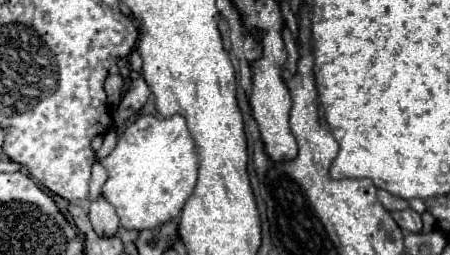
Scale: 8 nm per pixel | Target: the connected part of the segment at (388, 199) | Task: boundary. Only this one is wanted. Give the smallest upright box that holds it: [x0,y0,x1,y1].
[377,190,409,212]

